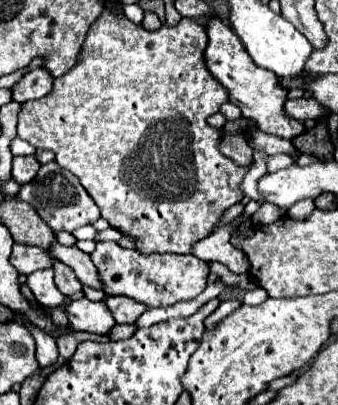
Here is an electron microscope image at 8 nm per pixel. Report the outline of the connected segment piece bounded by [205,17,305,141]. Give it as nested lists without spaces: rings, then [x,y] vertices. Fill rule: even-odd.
[[[211,17],[207,23],[207,33],[209,33],[209,45],[205,51],[205,63],[211,75],[229,91],[229,101],[241,109],[241,119],[237,121],[227,121],[223,131],[229,133],[241,133],[247,129],[247,123],[255,123],[257,129],[265,133],[279,135],[283,139],[293,139],[305,131],[303,123],[289,117],[283,109],[287,101],[287,89],[281,87],[277,75],[269,69],[261,69],[253,63],[251,55],[245,51],[243,43],[237,39],[231,27],[227,27],[219,17]]]

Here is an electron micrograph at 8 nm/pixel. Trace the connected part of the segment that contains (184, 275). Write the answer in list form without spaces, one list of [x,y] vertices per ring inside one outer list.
[[[105,241],[97,243],[91,261],[97,267],[103,285],[101,289],[107,297],[125,295],[147,307],[165,307],[177,301],[189,301],[207,287],[209,265],[195,255],[141,255],[135,249],[123,249],[113,241]]]

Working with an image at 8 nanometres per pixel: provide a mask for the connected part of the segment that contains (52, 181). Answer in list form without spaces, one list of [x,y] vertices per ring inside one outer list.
[[[55,161],[41,165],[35,179],[31,179],[29,183],[25,183],[21,187],[17,199],[31,203],[33,209],[41,215],[41,219],[45,219],[45,223],[53,231],[73,231],[77,227],[89,225],[95,219],[99,219],[99,211],[97,211],[93,199],[89,197],[89,193],[83,191],[79,179],[73,173],[59,167]]]

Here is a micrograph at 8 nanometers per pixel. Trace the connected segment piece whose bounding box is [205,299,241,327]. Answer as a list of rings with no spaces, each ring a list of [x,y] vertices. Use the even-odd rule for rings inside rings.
[[[227,299],[227,301],[223,301],[223,303],[205,319],[205,325],[211,327],[215,321],[221,321],[221,319],[227,317],[229,313],[233,313],[239,305],[241,305],[241,301],[237,301],[237,299]]]

